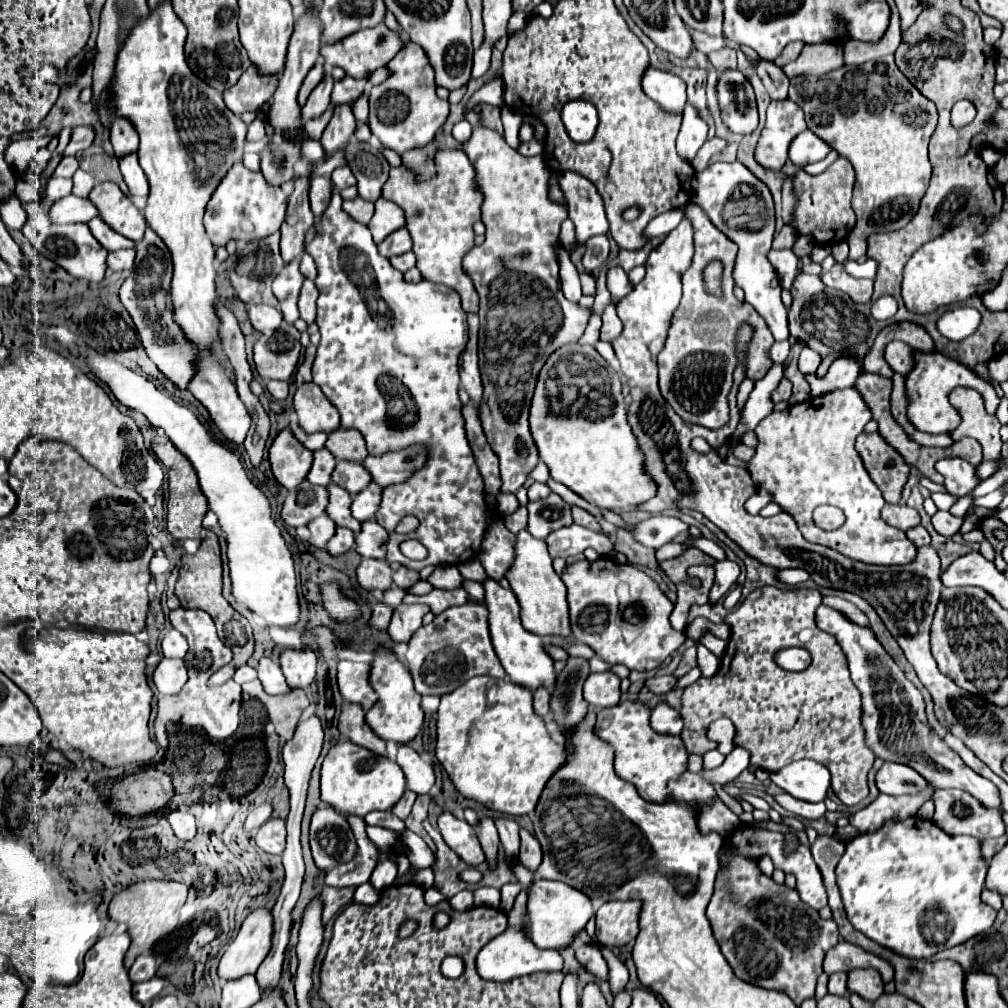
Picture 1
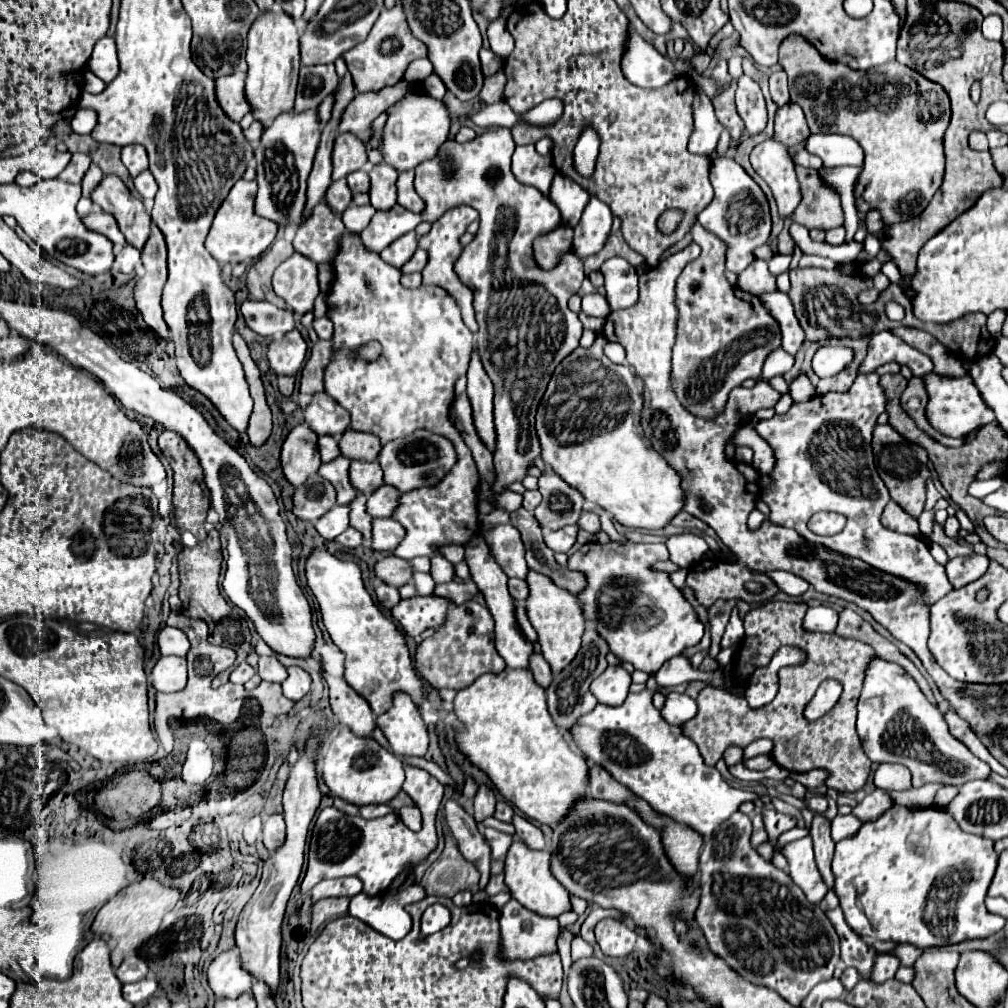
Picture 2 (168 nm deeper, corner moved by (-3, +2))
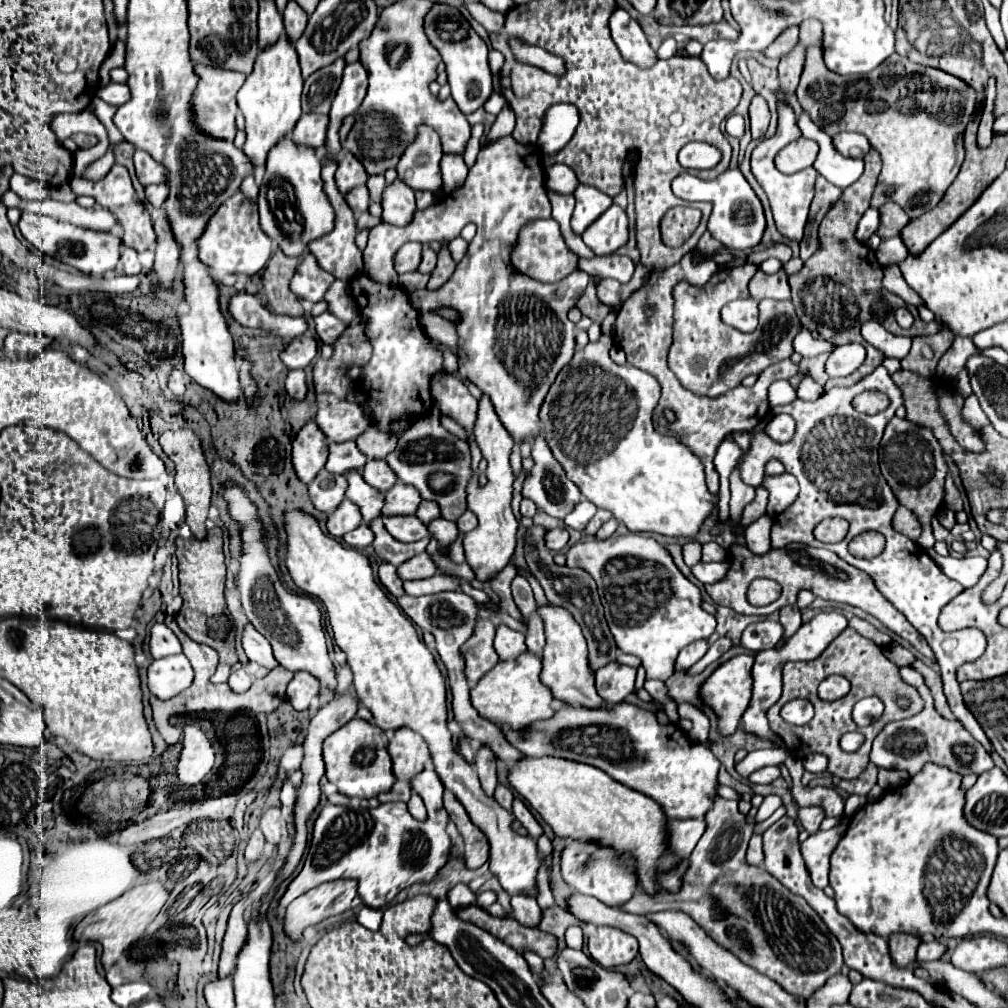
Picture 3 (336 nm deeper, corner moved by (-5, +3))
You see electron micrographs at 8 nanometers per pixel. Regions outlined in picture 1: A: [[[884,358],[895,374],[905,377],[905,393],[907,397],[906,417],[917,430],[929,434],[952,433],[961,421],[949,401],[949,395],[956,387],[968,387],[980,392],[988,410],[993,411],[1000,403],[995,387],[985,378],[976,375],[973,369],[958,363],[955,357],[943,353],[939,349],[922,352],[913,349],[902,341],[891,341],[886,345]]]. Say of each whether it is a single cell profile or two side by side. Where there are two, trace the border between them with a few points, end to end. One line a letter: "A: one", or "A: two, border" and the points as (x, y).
A: two, border (913, 349), (911, 356), (914, 363), (905, 377)

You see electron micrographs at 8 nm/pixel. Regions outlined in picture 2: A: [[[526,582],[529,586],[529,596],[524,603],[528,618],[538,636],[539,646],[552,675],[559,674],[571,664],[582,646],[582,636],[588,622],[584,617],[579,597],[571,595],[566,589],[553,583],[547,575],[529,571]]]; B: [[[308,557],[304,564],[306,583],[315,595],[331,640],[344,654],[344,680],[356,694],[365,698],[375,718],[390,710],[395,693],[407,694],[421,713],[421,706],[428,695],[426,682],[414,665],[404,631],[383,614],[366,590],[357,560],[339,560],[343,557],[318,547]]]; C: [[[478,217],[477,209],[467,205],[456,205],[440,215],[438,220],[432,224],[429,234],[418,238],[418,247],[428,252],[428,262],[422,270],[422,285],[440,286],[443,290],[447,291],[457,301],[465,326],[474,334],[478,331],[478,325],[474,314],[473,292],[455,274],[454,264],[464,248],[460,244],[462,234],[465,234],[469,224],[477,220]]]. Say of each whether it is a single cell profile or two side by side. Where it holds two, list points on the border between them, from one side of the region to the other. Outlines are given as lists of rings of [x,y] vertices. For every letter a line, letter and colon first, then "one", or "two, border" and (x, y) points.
A: one
B: one
C: one

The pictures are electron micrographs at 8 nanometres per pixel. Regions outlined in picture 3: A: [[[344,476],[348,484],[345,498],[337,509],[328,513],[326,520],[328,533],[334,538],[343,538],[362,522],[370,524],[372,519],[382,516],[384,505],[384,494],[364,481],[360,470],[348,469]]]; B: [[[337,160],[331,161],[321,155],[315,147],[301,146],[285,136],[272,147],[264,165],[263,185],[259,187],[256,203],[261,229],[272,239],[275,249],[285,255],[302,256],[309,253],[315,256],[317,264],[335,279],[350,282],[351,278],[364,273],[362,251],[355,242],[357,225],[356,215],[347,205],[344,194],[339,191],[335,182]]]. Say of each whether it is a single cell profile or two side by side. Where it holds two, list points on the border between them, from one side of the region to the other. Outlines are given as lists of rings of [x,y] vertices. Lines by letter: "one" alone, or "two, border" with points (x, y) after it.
A: two, border (345, 498), (348, 498), (359, 509), (363, 521)
B: two, border (321, 155), (322, 191), (333, 210), (333, 225), (328, 232), (307, 244), (308, 252)

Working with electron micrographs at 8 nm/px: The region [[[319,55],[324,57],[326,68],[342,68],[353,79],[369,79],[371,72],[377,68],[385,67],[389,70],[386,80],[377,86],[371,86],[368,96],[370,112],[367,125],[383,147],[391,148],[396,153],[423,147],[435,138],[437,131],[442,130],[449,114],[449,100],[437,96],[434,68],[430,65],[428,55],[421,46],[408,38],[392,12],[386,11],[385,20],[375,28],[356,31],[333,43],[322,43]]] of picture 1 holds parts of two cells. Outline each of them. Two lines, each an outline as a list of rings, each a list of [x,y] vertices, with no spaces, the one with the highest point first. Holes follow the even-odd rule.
[[[386,11],[383,23],[391,31],[399,33],[403,48],[385,66],[389,70],[386,80],[377,86],[371,86],[369,90],[370,112],[367,125],[383,147],[401,153],[423,147],[435,138],[448,118],[449,100],[437,96],[434,68],[430,65],[428,55],[421,46],[408,38],[392,12]]]
[[[381,23],[372,29],[356,31],[342,40],[322,43],[319,55],[324,57],[326,68],[339,67],[346,71],[347,76],[353,76],[353,79],[369,79],[371,72],[388,65],[401,48],[403,41],[399,33]]]

